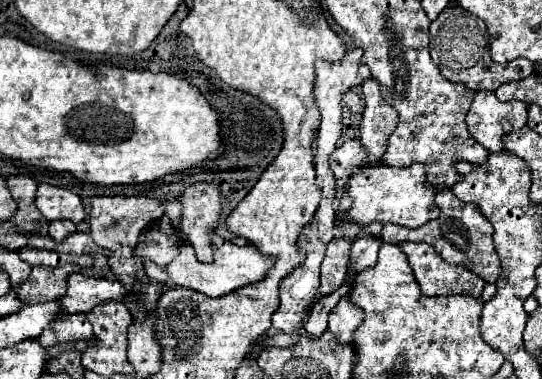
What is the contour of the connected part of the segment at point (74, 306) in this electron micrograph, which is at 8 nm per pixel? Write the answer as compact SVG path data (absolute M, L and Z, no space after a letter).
M73 273L67 279L67 293L61 297L65 313L87 313L95 305L105 303L105 299L127 297L127 287L113 279L95 279L81 273Z

